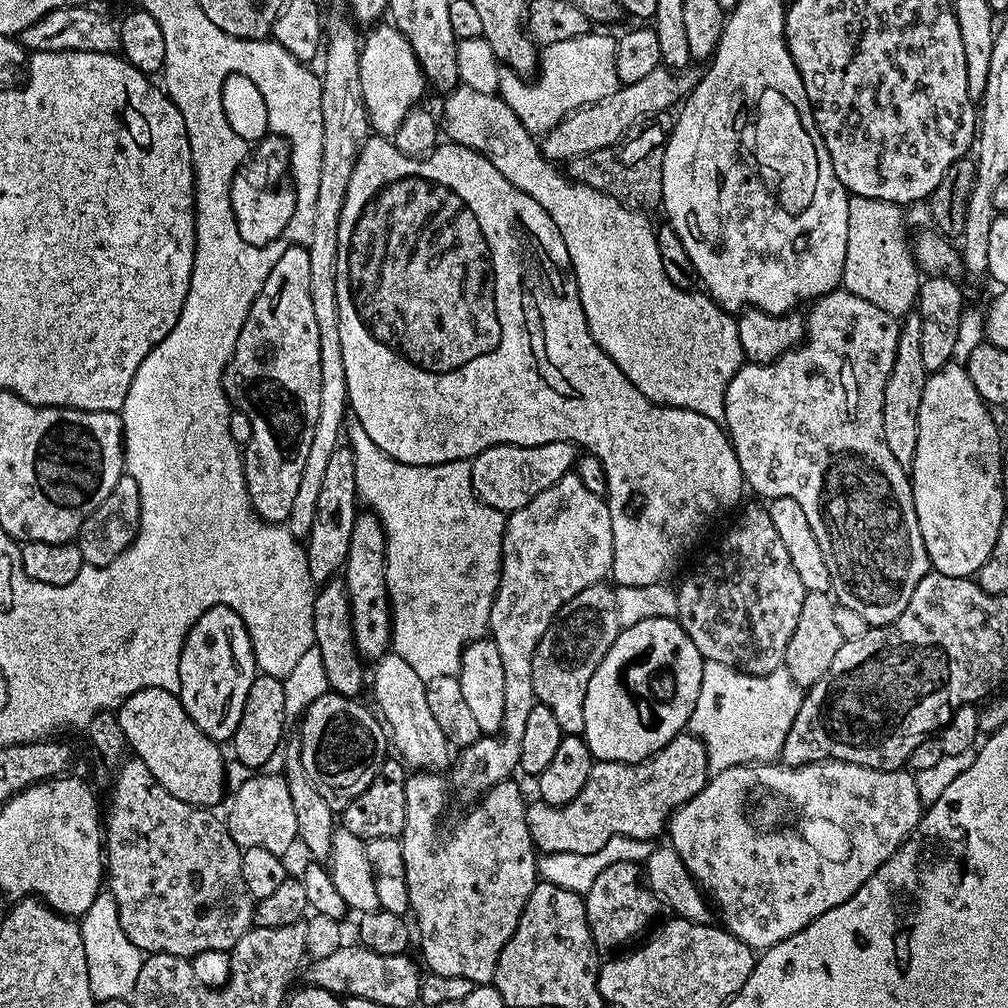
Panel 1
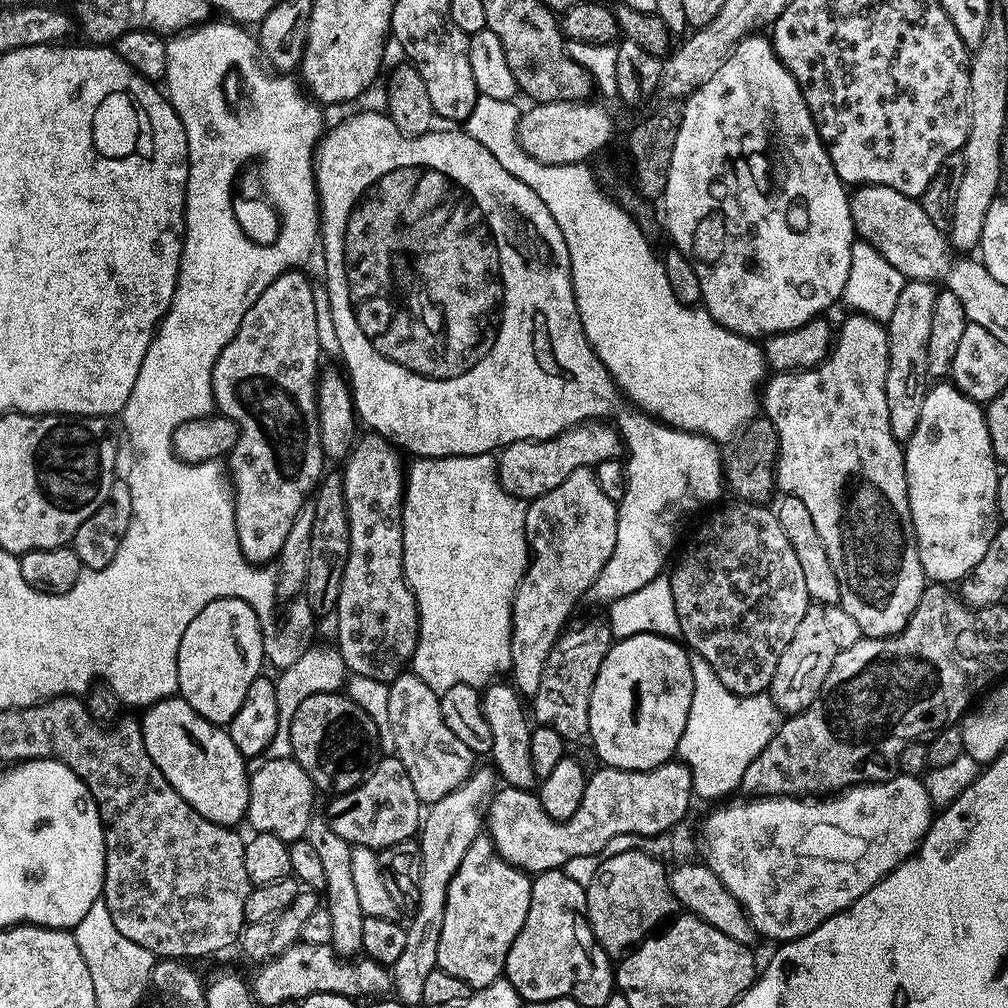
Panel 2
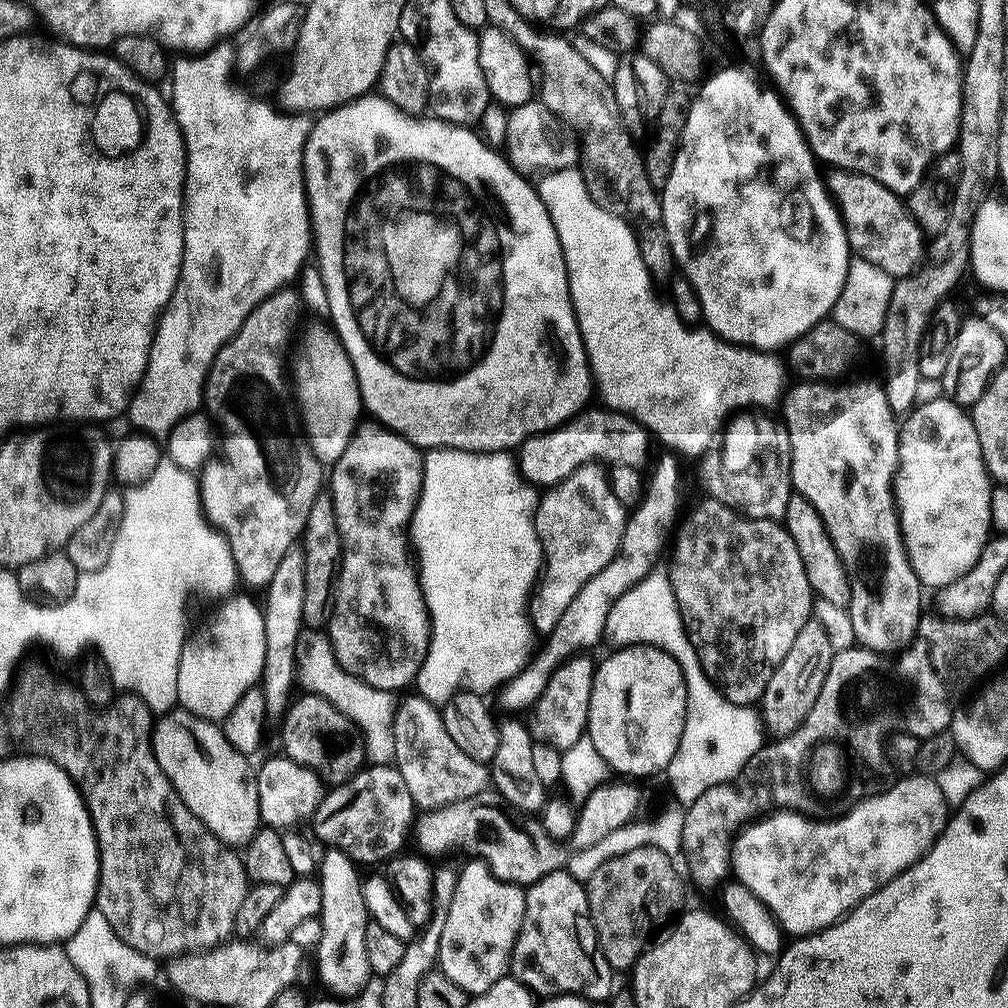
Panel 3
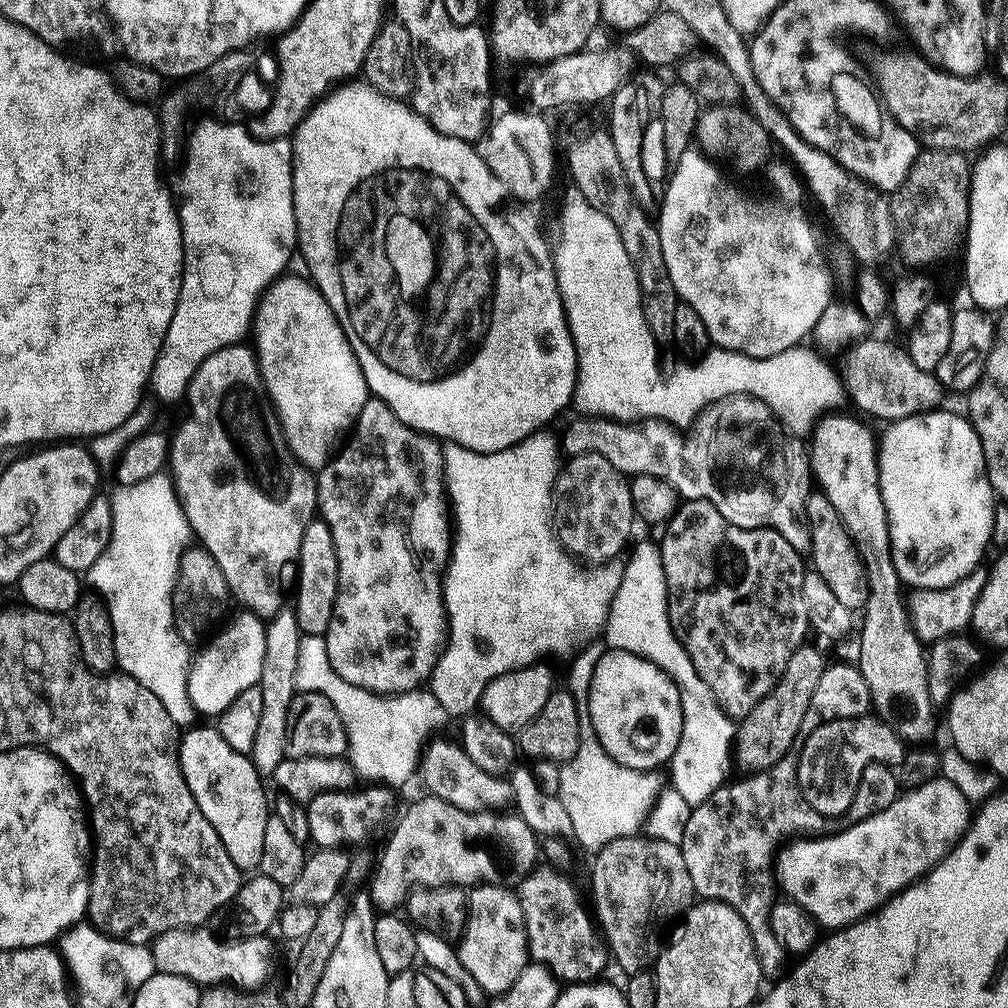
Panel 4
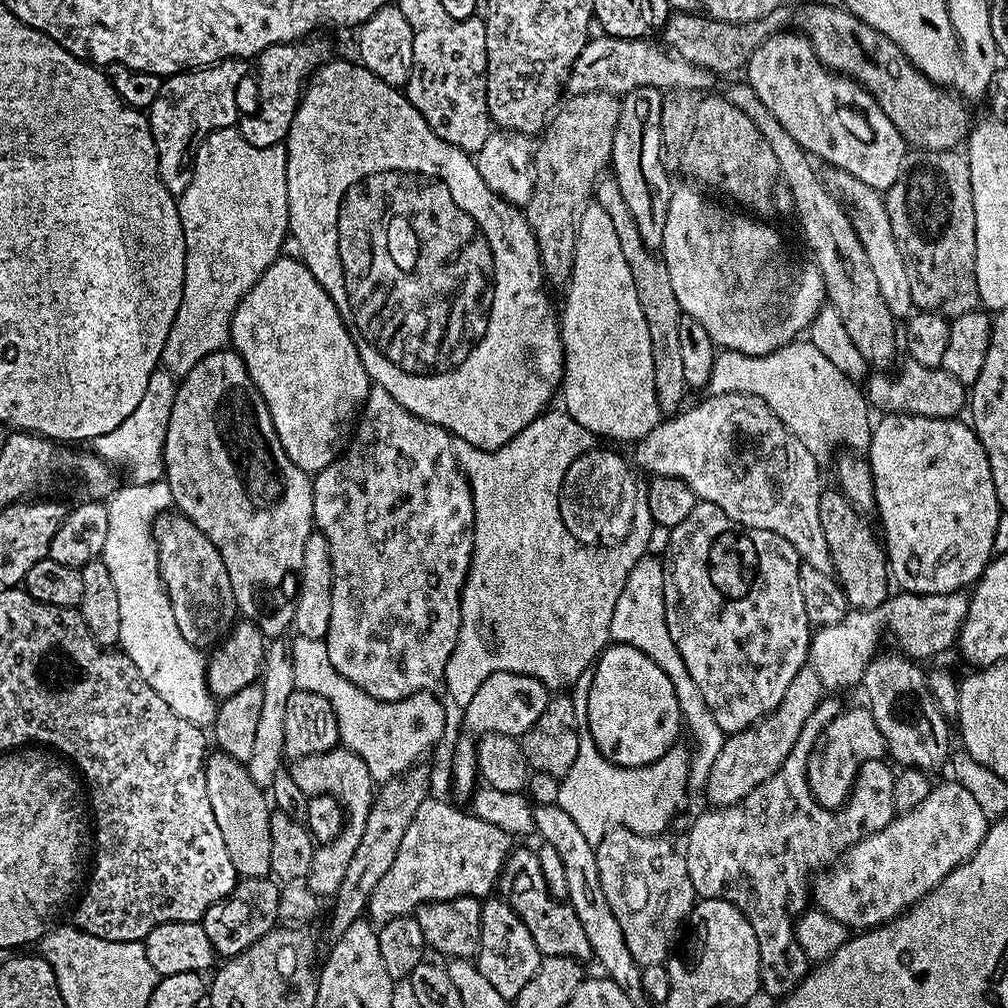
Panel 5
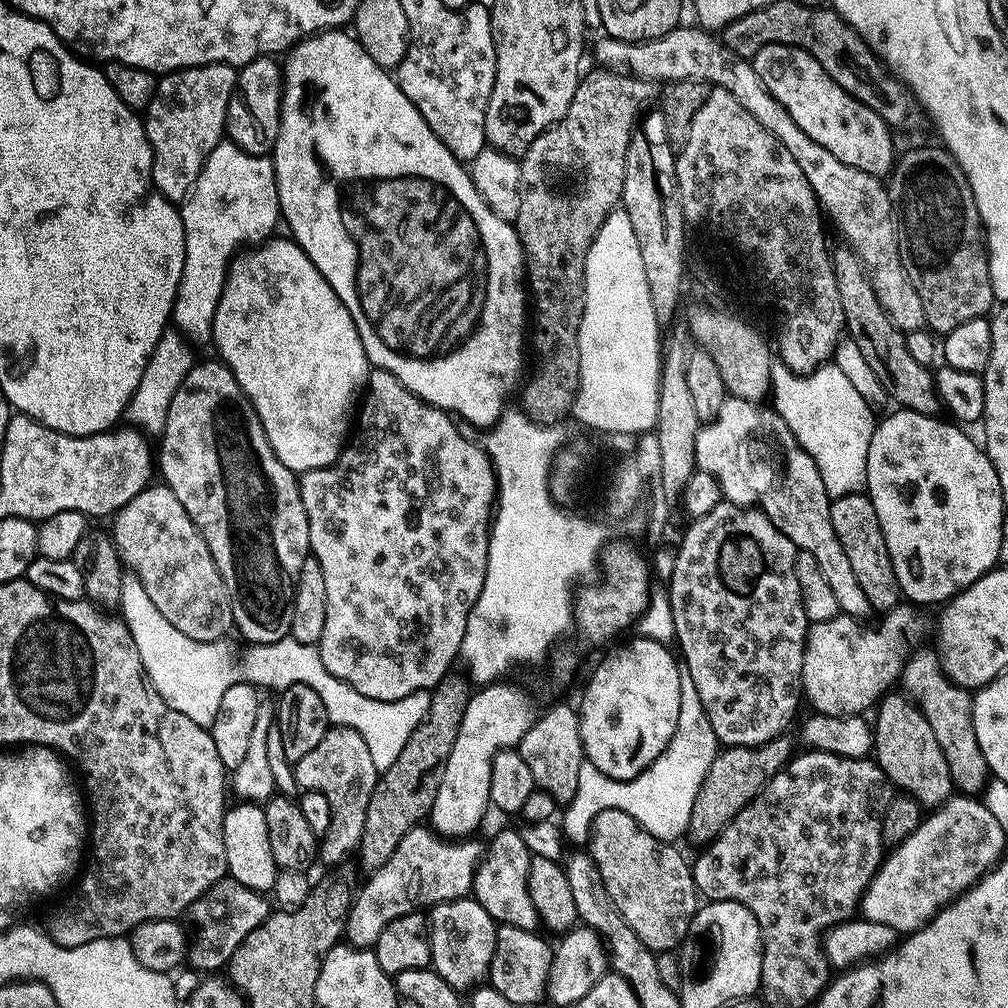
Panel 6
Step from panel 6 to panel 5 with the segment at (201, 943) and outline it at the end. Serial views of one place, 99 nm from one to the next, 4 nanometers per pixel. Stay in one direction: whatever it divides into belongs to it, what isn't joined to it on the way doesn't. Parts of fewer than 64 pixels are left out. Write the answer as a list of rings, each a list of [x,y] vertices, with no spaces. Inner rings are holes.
[[[268,876],[240,878],[226,898],[214,902],[214,906],[206,910],[202,923],[206,930],[206,938],[210,938],[213,953],[217,957],[237,956],[242,950],[258,942],[258,938],[262,938],[277,927],[280,920],[278,914],[280,889],[281,885]]]

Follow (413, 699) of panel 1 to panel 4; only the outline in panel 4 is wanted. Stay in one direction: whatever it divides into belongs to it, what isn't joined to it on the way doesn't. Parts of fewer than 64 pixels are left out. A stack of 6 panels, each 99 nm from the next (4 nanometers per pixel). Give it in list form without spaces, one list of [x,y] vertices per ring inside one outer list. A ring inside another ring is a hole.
[[[455,739],[436,740],[428,749],[427,747],[423,749],[418,760],[418,780],[428,787],[425,789],[431,795],[471,812],[496,810],[507,805],[512,799],[507,779],[503,775],[488,773],[482,770],[481,766],[476,766]]]

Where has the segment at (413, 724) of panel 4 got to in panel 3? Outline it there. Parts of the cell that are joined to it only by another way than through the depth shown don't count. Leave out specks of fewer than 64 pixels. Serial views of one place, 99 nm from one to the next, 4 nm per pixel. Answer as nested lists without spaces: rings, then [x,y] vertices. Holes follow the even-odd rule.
[[[320,630],[301,631],[296,647],[296,679],[299,687],[305,693],[321,696],[329,700],[335,708],[342,710],[346,718],[351,720],[355,727],[360,729],[360,735],[364,738],[364,750],[367,759],[372,764],[392,764],[396,754],[396,730],[394,721],[396,719],[396,709],[398,700],[391,692],[383,692],[366,682],[362,682],[354,674],[350,674],[341,664],[336,661],[336,655],[332,649],[332,644],[328,641],[327,635]]]

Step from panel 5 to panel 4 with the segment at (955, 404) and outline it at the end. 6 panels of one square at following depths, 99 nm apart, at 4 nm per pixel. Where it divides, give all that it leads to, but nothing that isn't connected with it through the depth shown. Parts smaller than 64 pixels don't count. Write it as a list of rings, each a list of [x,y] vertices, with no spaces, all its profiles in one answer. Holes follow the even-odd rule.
[[[861,338],[851,345],[852,348],[844,356],[844,376],[842,383],[849,401],[853,400],[862,411],[863,415],[877,416],[883,422],[901,420],[911,416],[921,416],[924,412],[930,412],[941,407],[940,399],[946,396],[946,390],[940,385],[940,379],[935,372],[918,370],[914,362],[910,362],[910,354],[903,347],[898,348],[888,340],[872,340],[873,338]]]

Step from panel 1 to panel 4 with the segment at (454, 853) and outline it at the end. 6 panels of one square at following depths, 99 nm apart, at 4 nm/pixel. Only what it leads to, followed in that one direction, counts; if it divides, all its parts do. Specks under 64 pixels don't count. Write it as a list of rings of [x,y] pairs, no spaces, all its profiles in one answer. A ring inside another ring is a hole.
[[[483,882],[469,887],[466,892],[464,925],[458,939],[460,964],[468,971],[470,978],[478,982],[481,993],[505,992],[530,963],[522,906],[511,887]]]

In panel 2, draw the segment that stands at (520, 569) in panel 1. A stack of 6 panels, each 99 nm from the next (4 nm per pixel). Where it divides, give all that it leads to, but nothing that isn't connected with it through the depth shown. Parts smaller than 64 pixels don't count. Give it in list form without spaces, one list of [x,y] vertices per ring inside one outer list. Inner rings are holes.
[[[579,468],[565,478],[561,484],[554,486],[546,494],[527,505],[526,526],[524,533],[528,539],[530,559],[524,577],[516,587],[512,599],[512,666],[510,680],[521,697],[531,698],[536,695],[538,682],[542,682],[542,670],[554,642],[565,631],[569,623],[568,615],[576,608],[576,603],[584,596],[584,591],[593,587],[594,578],[606,566],[610,554],[614,554],[614,538],[618,534],[616,517],[617,501],[602,494],[598,478],[592,468]],[[473,767],[472,772],[446,798],[438,798],[427,809],[423,817],[418,833],[418,871],[420,874],[420,885],[418,886],[418,902],[411,913],[412,921],[407,921],[406,942],[410,944],[410,952],[406,958],[410,960],[412,966],[420,970],[428,968],[428,962],[432,952],[426,952],[426,948],[432,948],[430,942],[438,942],[442,934],[442,917],[446,912],[446,890],[458,870],[462,866],[462,858],[466,858],[466,850],[481,835],[480,828],[480,808],[487,809],[490,801],[498,791],[498,773],[495,767],[488,768]]]

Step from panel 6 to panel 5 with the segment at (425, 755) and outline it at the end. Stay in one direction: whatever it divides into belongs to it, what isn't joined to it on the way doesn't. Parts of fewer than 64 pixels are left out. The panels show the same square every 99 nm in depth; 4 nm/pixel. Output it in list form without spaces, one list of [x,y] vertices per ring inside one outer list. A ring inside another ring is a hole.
[[[413,766],[399,772],[394,778],[383,781],[372,797],[372,809],[366,818],[366,834],[358,841],[354,849],[354,859],[346,869],[342,878],[342,886],[338,886],[335,896],[331,897],[332,913],[328,916],[329,941],[335,942],[354,926],[354,922],[367,913],[368,899],[374,894],[374,886],[390,870],[390,865],[398,855],[398,846],[402,846],[402,834],[406,834],[406,826],[410,826],[410,818],[418,811],[418,806],[429,799],[427,767]]]

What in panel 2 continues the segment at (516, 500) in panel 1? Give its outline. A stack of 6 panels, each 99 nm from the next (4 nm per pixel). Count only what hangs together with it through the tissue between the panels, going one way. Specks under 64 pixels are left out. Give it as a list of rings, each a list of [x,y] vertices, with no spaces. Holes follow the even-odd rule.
[[[585,422],[554,435],[549,440],[518,440],[509,444],[498,456],[500,485],[510,495],[531,502],[554,490],[554,486],[561,484],[574,470],[592,468],[607,460],[617,459],[622,452],[622,441],[619,435],[606,425],[604,422]]]

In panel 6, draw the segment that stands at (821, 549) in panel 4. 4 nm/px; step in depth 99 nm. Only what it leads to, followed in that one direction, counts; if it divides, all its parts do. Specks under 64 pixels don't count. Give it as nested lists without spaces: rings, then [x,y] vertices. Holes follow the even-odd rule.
[[[851,492],[835,497],[831,506],[830,522],[834,526],[834,534],[838,542],[842,542],[846,558],[850,558],[850,567],[858,577],[858,586],[862,586],[870,606],[877,613],[891,612],[901,603],[902,593],[894,574],[894,566],[890,562],[890,550],[886,550],[886,538],[882,534],[878,514],[874,514],[874,502],[864,492]]]

